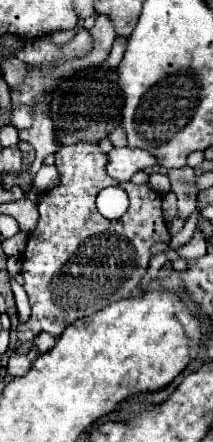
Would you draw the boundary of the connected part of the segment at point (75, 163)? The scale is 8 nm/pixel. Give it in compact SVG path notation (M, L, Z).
M80 141L76 145L62 145L56 151L56 169L60 173L60 183L50 191L42 193L38 199L40 221L36 229L28 237L26 251L22 255L22 275L24 275L24 289L30 299L32 315L26 323L18 325L18 339L34 341L42 331L50 333L52 337L60 337L62 331L72 325L76 319L92 315L94 311L118 301L126 299L136 293L140 287L148 263L152 257L152 247L156 243L170 243L170 235L164 221L162 211L162 195L148 185L134 185L134 183L120 183L120 187L130 197L130 207L120 219L106 219L96 209L96 195L110 185L118 185L106 173L108 155L100 149L98 143Z

